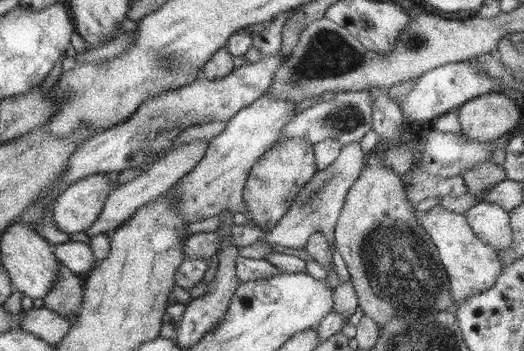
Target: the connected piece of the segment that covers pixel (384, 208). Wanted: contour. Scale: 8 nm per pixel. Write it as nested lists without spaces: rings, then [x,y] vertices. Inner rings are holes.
[[[384,150],[368,153],[364,169],[347,193],[335,227],[336,247],[345,260],[359,306],[381,328],[389,318],[417,318],[455,308],[445,267],[407,198],[404,178],[384,163]]]

